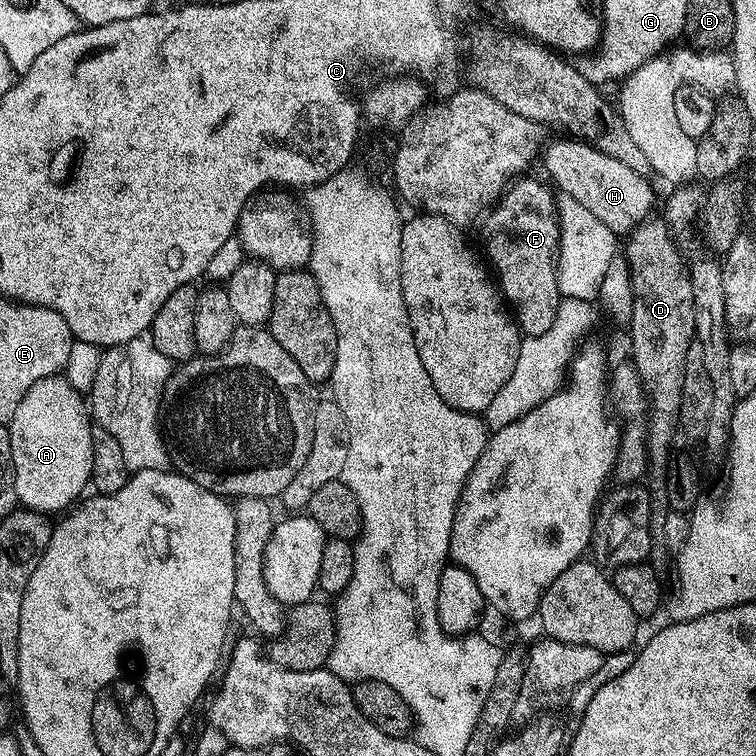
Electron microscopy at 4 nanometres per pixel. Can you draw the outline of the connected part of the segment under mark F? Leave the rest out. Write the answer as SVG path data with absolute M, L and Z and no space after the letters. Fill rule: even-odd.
M528 178L511 181L500 193L494 207L483 217L480 240L484 243L483 259L490 268L492 263L494 276L496 271L499 291L517 328L525 337L530 337L550 330L562 299L558 284L560 217L558 200L552 197L553 189L543 179L524 179Z

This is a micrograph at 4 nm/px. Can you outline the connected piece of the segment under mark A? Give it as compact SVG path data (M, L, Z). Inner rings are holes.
M51 376L40 379L26 392L25 398L7 425L10 463L10 484L17 501L27 510L43 515L69 509L77 500L80 489L91 480L93 470L92 422L81 393L69 386L66 378Z

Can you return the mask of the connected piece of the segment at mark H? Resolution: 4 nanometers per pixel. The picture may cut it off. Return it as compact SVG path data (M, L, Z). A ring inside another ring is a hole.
M573 138L563 139L543 149L542 160L544 158L544 168L548 171L547 179L557 189L560 187L567 199L574 199L579 205L586 206L595 218L605 226L610 226L612 232L631 232L634 225L651 213L648 211L656 196L647 184L649 181L630 170L625 163L618 162L617 158L600 152L591 143Z

